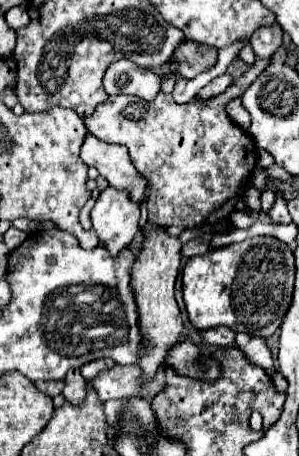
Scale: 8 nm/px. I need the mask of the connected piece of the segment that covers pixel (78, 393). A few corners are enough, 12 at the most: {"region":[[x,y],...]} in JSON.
{"region":[[80,368],[66,374],[64,398],[80,404],[86,396],[86,380]]}

